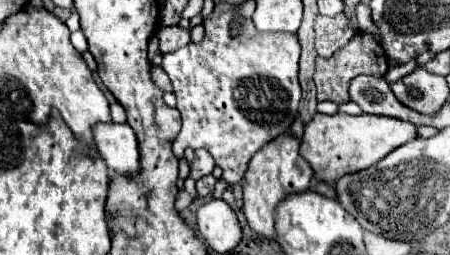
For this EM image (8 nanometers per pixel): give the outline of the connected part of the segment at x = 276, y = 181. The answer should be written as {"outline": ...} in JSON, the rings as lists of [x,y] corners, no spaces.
{"outline":[[[287,133],[279,135],[277,139],[273,139],[273,143],[269,143],[269,147],[263,147],[261,151],[257,151],[257,155],[253,155],[249,169],[245,173],[243,211],[249,221],[249,227],[265,239],[275,239],[275,209],[277,209],[277,205],[293,193],[303,193],[303,191],[311,189],[309,185],[311,185],[313,169],[299,155],[299,147],[301,147],[301,139],[291,137]]]}

